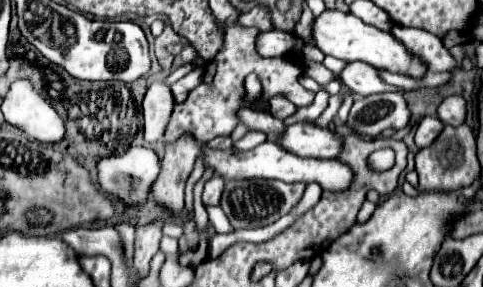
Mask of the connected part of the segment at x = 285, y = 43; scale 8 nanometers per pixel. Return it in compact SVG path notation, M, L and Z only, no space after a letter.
M278 30L260 32L257 39L257 52L262 57L278 57L295 53L303 47L302 42L289 33Z

